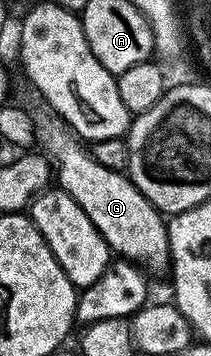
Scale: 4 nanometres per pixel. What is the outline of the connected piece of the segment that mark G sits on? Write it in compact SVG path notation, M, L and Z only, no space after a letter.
M51 120L41 124L37 140L40 145L43 143L42 151L57 169L58 187L68 192L77 206L89 214L89 222L97 226L116 257L130 260L144 270L152 268L159 272L163 268L164 271L171 263L171 247L167 237L167 220L159 209L135 189L135 185L123 172L114 172L101 166L101 162L97 162L88 149L86 152L83 149L86 147L66 127Z

